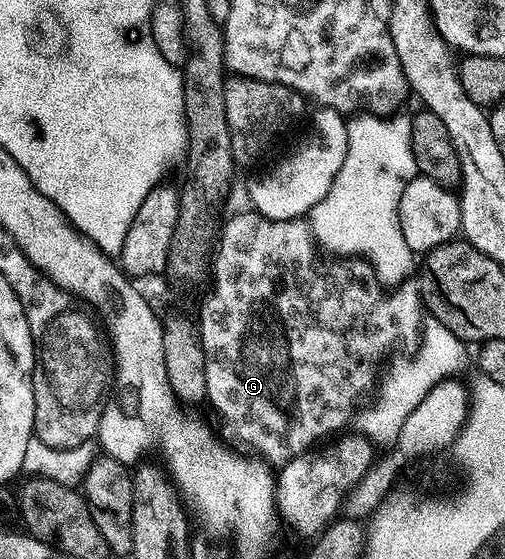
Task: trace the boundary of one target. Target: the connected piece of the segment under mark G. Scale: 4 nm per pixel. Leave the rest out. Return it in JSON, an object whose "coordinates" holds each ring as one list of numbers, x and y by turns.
{"coordinates":[[232,215,225,221,224,228,222,226,219,228,218,242,215,244,214,254,210,260,212,288,209,289,208,296,205,297,204,304,200,307,200,315,198,314,200,339,206,361,206,389,208,390,206,399,209,404,212,402,213,409,220,414,220,419,228,426,229,433,242,446,257,451,261,455,259,458,265,464,283,465,289,463,294,457,311,452,321,441,327,440,347,428,344,426,355,417,360,402,371,391,373,394,382,375,380,366,383,365,384,358,395,347,410,346,409,348,411,348,413,346,412,323,423,324,426,312,424,302,420,299,420,288,415,282,405,281,391,289,386,289,385,284,381,283,376,276,375,268,367,259,363,257,329,257,322,253,315,236,312,235,311,222,305,221,303,218,251,218,247,219,244,215]]}

